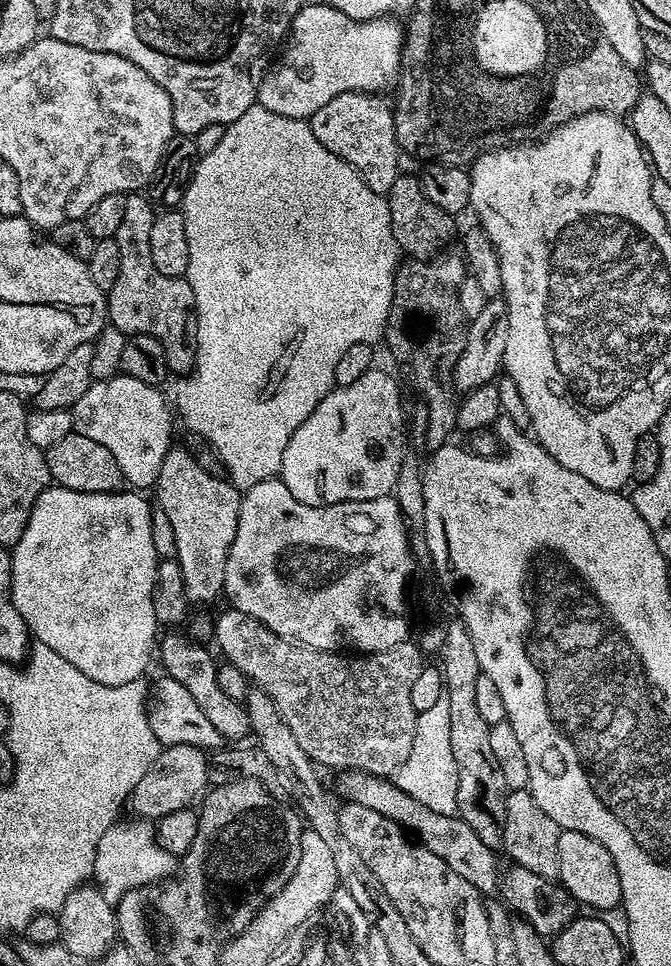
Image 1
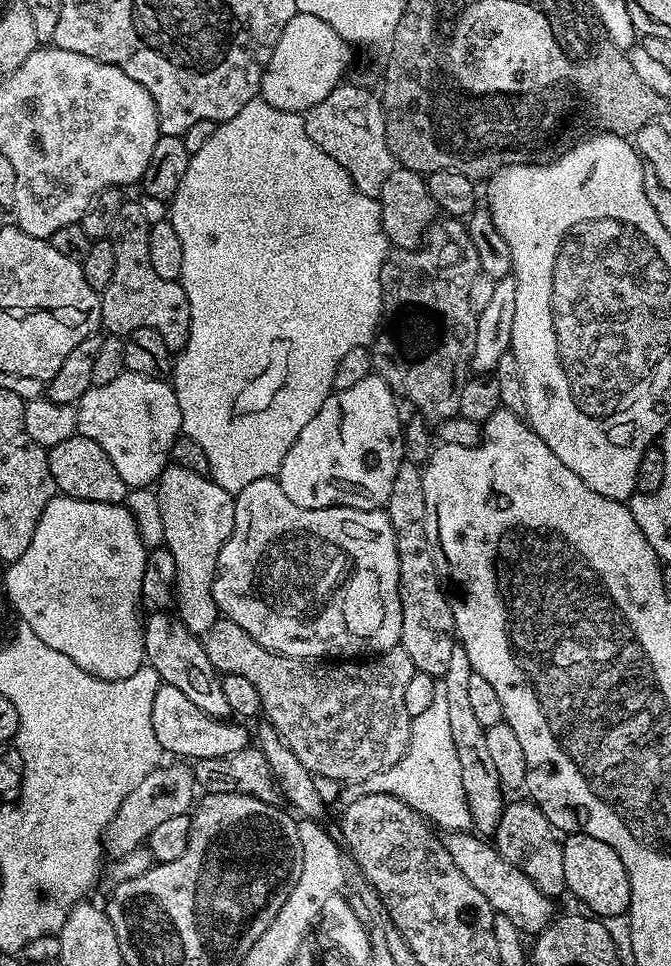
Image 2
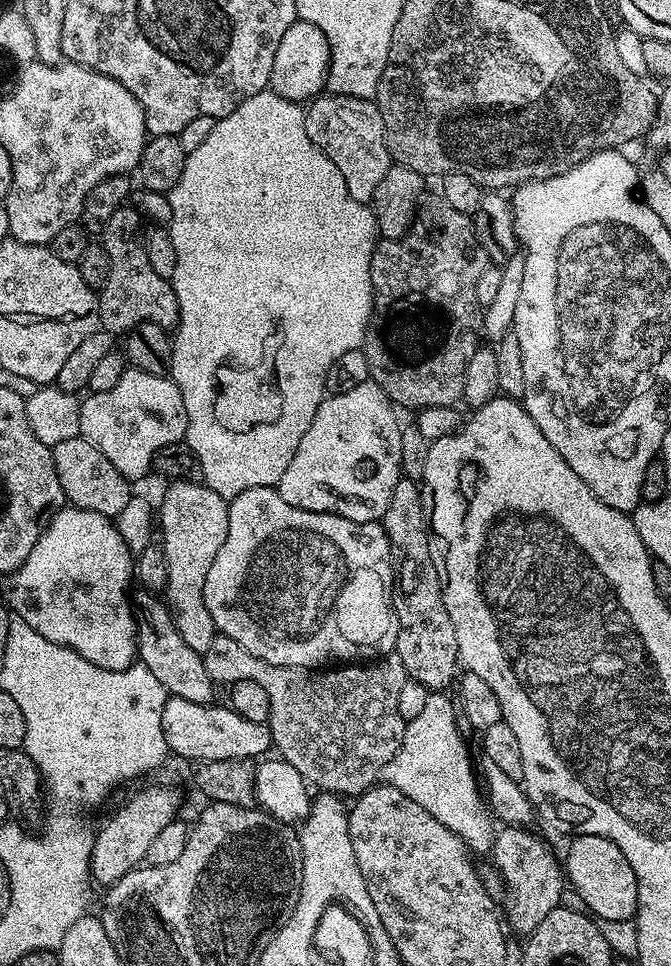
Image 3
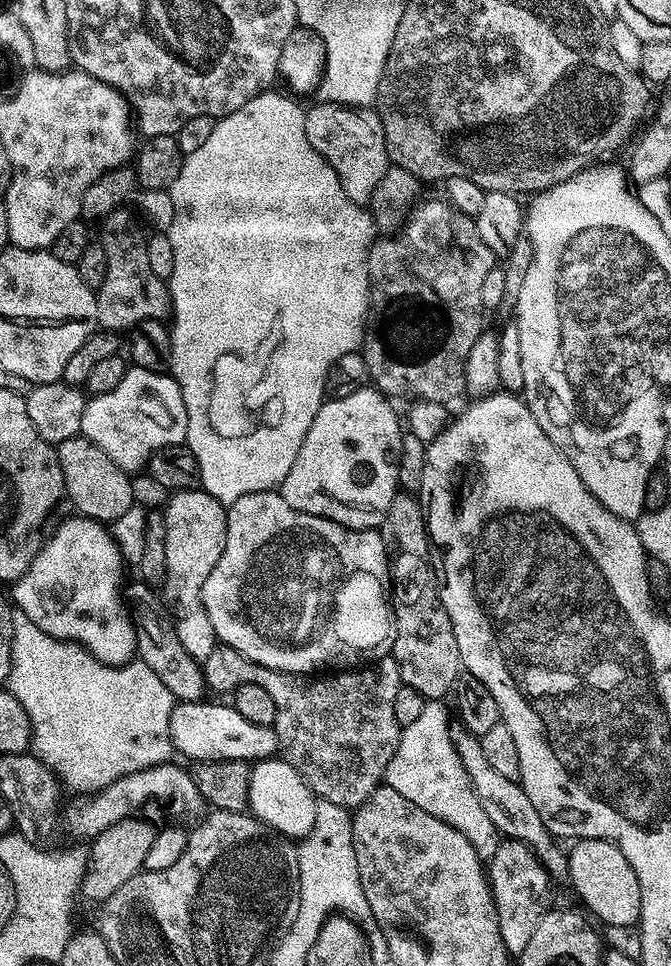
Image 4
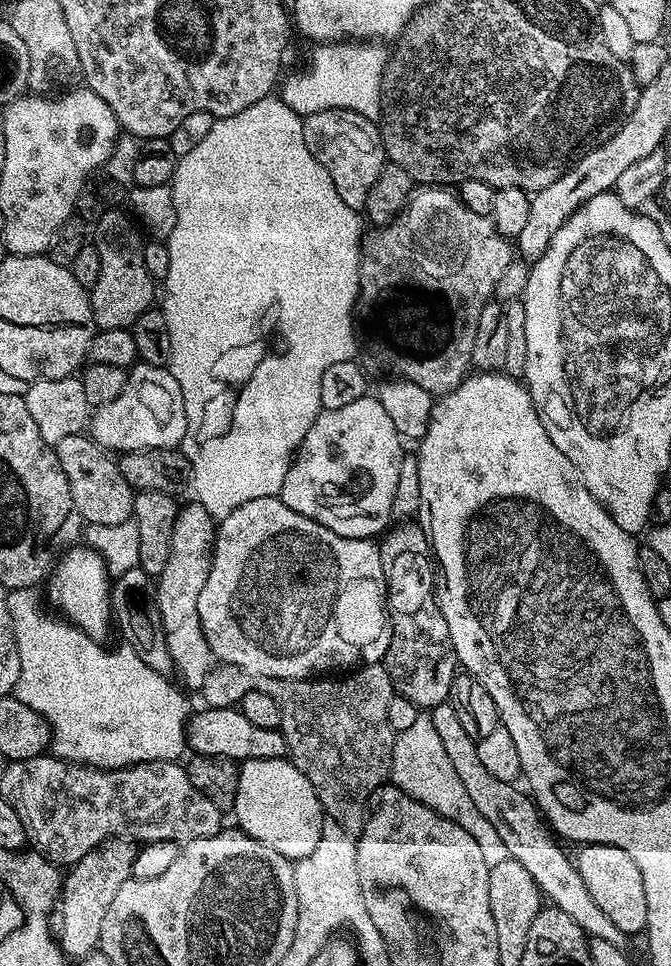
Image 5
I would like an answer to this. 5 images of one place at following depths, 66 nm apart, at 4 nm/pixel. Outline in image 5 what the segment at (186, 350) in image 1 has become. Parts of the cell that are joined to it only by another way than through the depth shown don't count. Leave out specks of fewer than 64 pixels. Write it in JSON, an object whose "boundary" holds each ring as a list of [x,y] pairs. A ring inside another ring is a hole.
{"boundary":[[[101,211],[94,224],[94,245],[101,256],[101,269],[98,280],[90,290],[90,299],[97,329],[131,328],[144,311],[153,307],[155,300],[152,299],[158,296],[157,281],[153,280],[150,270],[146,270],[144,265],[145,241],[140,240],[139,234],[131,228],[133,217],[125,212]]]}

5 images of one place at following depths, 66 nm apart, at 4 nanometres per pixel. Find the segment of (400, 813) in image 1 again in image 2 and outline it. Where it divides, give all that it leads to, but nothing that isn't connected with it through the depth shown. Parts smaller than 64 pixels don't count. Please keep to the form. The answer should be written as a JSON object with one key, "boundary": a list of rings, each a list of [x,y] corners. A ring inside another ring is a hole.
{"boundary":[[[475,831],[451,832],[443,837],[446,850],[450,858],[454,858],[454,866],[462,870],[462,874],[472,885],[490,902],[493,912],[497,916],[505,916],[514,922],[521,933],[538,934],[545,926],[552,923],[554,911],[552,912],[553,897],[542,894],[526,874],[515,868],[497,850],[495,843],[489,842],[485,837]]]}

